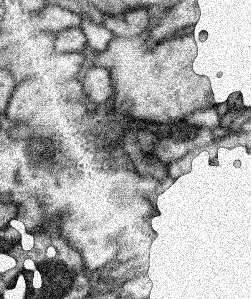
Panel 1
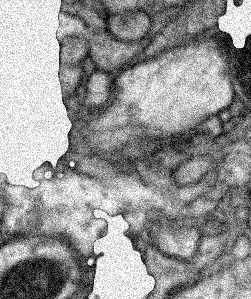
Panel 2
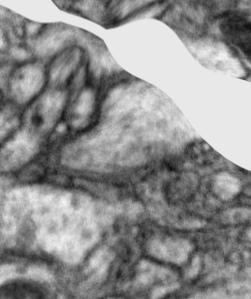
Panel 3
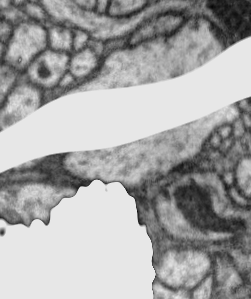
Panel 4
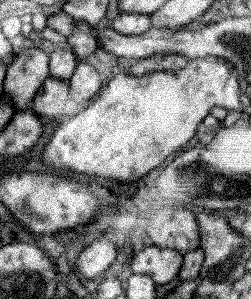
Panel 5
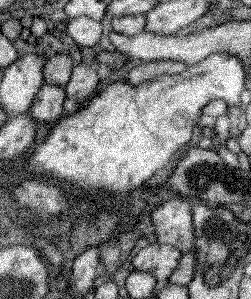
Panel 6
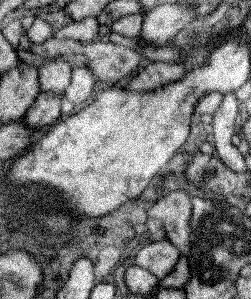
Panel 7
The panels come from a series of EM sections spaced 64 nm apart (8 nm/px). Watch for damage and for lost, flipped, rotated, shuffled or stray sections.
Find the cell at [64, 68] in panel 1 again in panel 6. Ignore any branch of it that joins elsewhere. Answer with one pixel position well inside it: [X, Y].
[48, 107]

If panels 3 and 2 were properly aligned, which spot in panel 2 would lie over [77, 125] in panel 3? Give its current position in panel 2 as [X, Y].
[90, 101]

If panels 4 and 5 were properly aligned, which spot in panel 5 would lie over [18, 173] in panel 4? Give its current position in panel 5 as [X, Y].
[14, 158]

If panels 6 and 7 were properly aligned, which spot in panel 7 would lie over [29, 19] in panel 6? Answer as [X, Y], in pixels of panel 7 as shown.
[29, 19]

